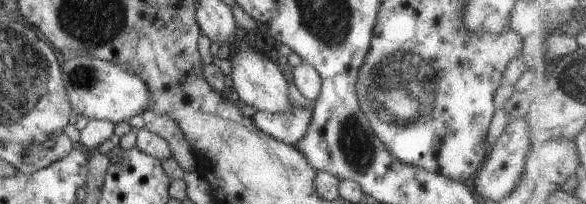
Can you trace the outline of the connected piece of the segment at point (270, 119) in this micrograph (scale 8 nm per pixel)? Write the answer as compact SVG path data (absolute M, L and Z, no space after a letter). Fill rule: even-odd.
M297 107L293 111L280 113L258 111L251 118L262 131L269 133L273 138L296 145L307 132L313 111L314 107L309 110Z

